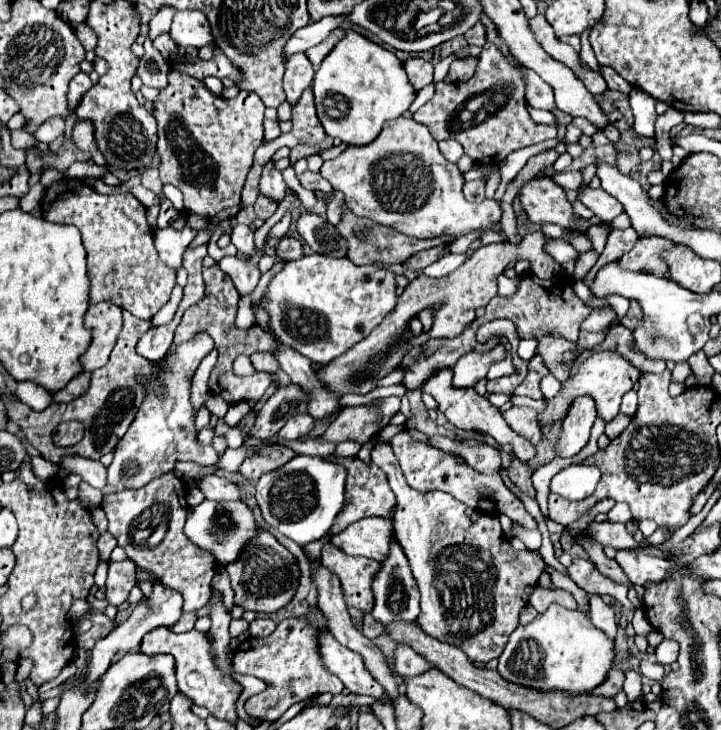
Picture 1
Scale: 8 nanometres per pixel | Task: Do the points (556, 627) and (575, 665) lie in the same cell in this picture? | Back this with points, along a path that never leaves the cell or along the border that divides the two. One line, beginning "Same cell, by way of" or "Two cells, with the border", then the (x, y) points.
Same cell, by way of (566, 646)

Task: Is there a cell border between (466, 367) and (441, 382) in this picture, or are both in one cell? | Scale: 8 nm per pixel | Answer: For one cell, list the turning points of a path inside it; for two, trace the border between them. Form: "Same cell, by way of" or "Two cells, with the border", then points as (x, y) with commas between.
Two cells, with the border (452, 368), (453, 387), (459, 389), (474, 388)

